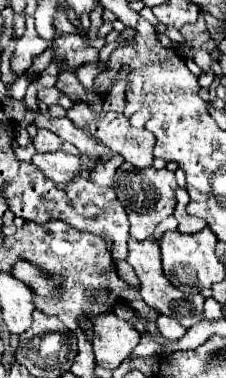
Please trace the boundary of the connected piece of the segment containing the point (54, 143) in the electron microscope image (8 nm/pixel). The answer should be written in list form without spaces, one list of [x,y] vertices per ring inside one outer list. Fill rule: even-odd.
[[[39,129],[35,139],[33,139],[33,147],[37,153],[49,153],[49,151],[67,151],[73,155],[79,155],[79,151],[75,149],[75,145],[63,141],[59,135],[47,131],[47,129]]]

